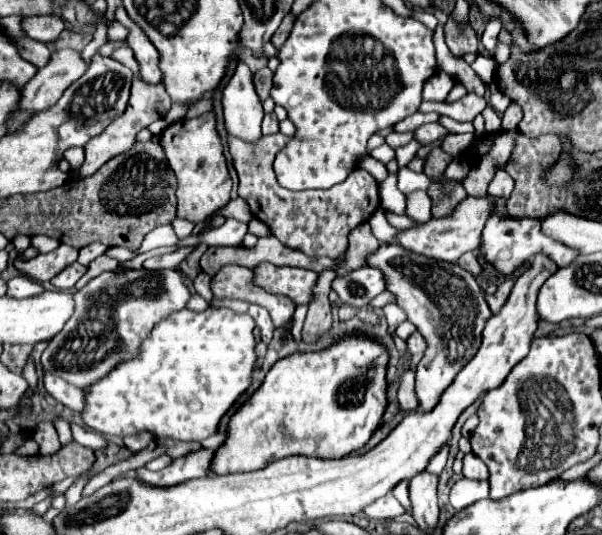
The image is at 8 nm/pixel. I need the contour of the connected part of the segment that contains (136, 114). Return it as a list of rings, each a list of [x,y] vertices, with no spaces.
[[[135,79],[133,85],[131,85],[129,109],[117,121],[113,121],[113,125],[109,125],[109,129],[105,129],[105,133],[101,133],[101,137],[95,137],[93,141],[89,141],[85,145],[85,163],[73,175],[75,177],[91,177],[113,155],[119,155],[119,153],[127,151],[135,143],[135,135],[141,129],[145,129],[149,123],[165,117],[165,113],[169,111],[169,107],[171,107],[171,101],[169,101],[169,95],[165,93],[163,83],[161,85],[149,85],[149,83],[141,81],[141,79]]]

